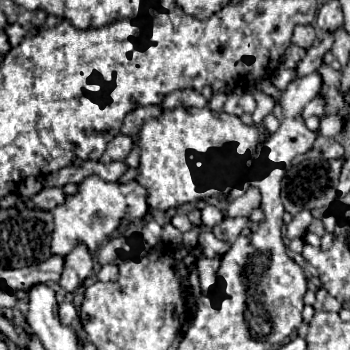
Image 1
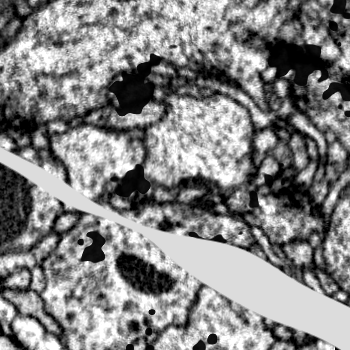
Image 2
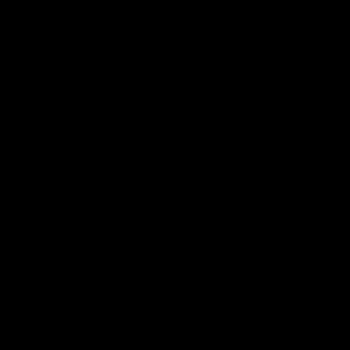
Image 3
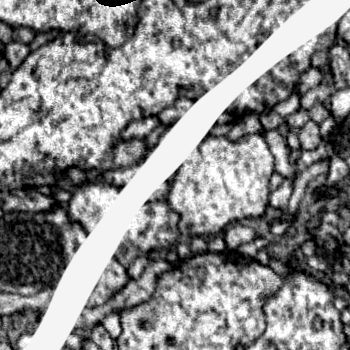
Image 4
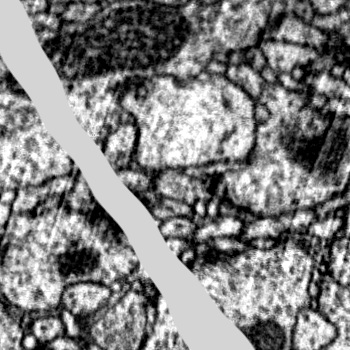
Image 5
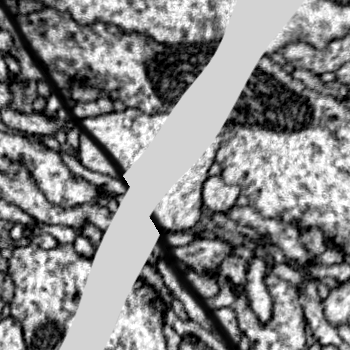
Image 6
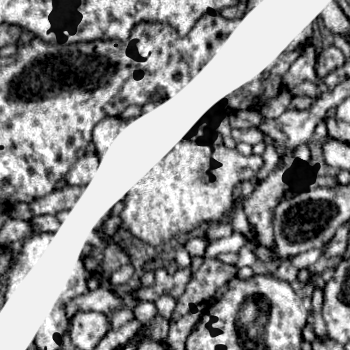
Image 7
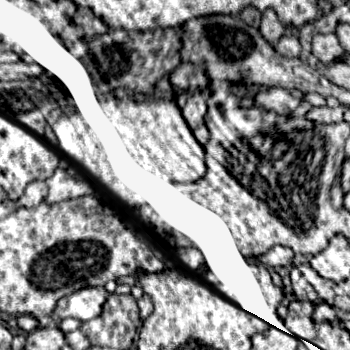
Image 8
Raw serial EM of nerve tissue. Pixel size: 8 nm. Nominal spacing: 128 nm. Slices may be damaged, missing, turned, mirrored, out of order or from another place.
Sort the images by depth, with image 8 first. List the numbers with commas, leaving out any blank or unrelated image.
8, 5, 6, 7, 1, 4, 2

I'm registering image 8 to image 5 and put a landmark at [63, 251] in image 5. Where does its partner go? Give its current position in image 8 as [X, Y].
[49, 254]

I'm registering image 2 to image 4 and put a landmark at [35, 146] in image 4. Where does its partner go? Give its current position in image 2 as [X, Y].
[24, 96]

